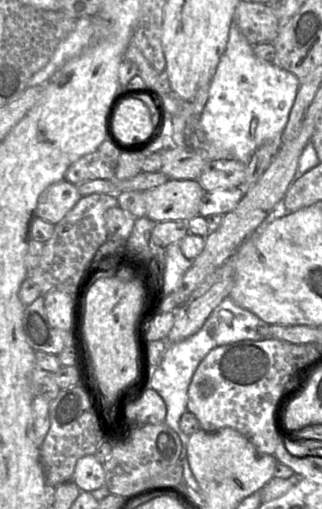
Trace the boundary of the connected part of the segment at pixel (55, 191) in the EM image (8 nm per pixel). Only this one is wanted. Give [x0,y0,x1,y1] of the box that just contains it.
[36,180,81,225]

